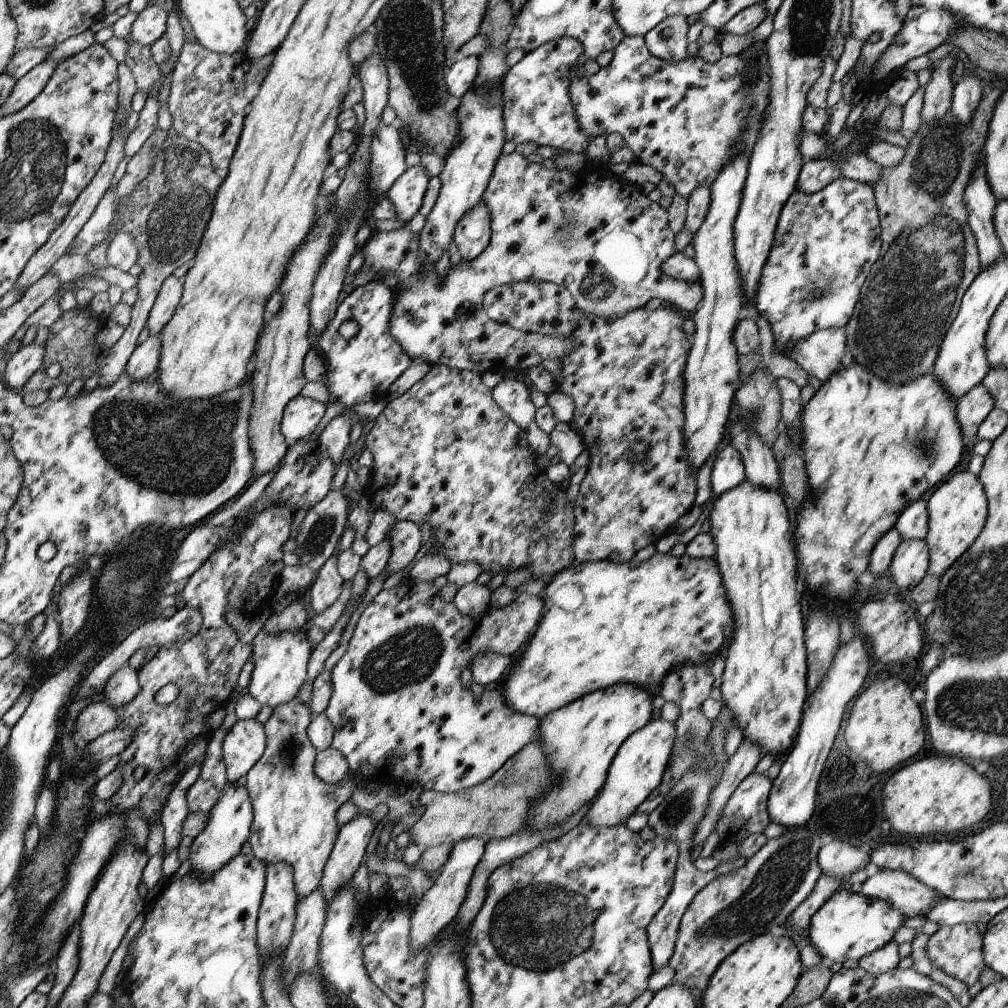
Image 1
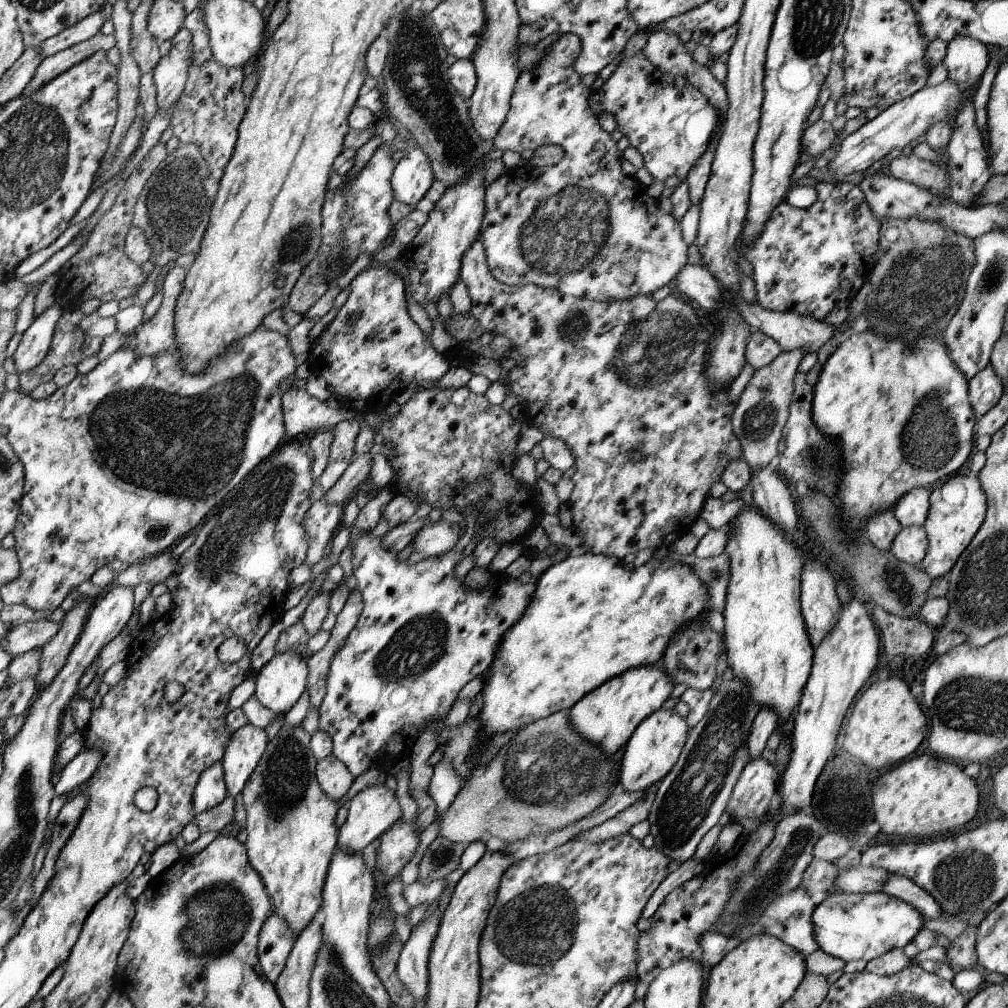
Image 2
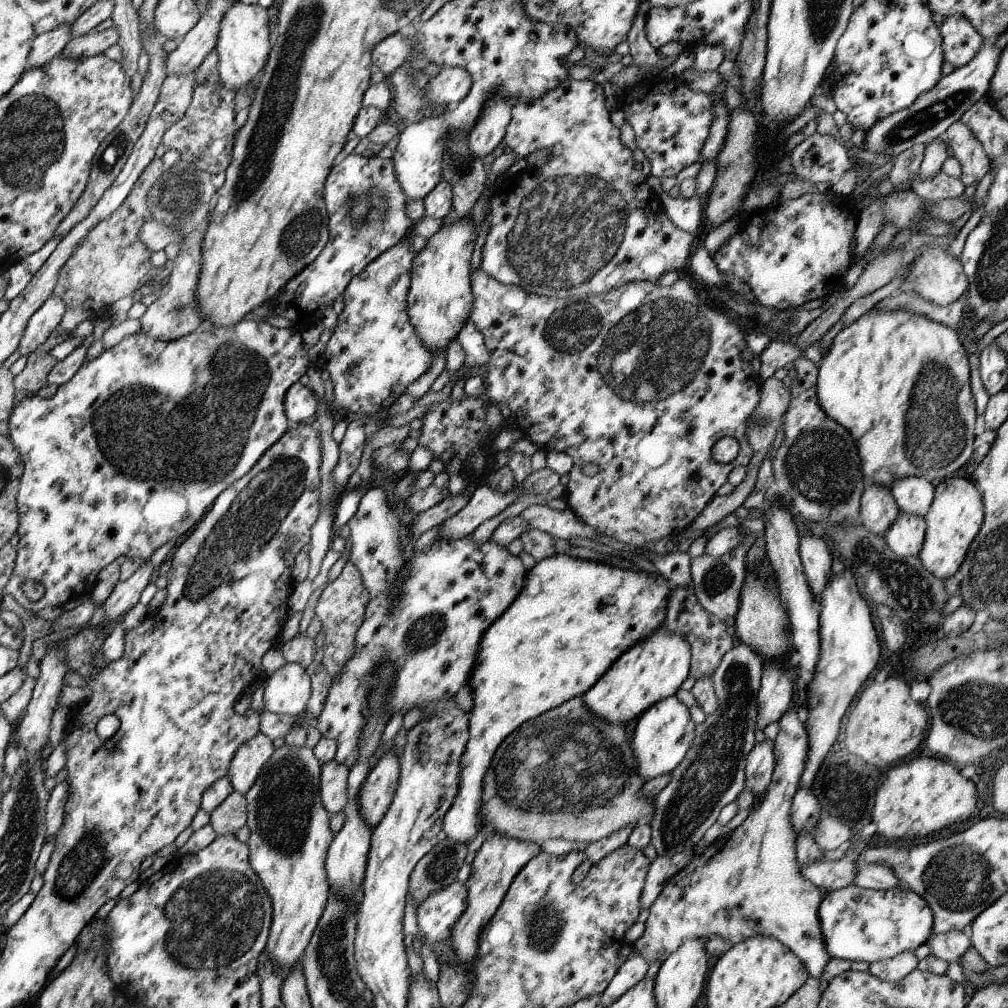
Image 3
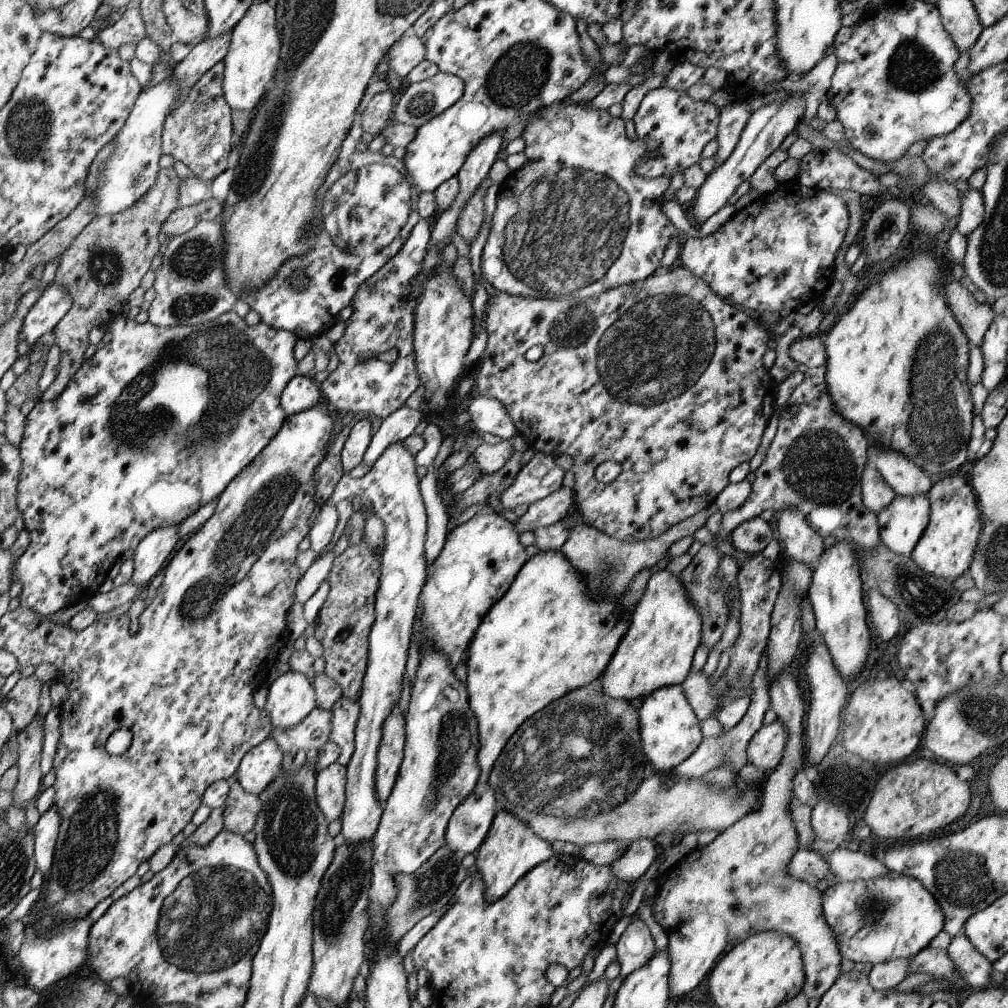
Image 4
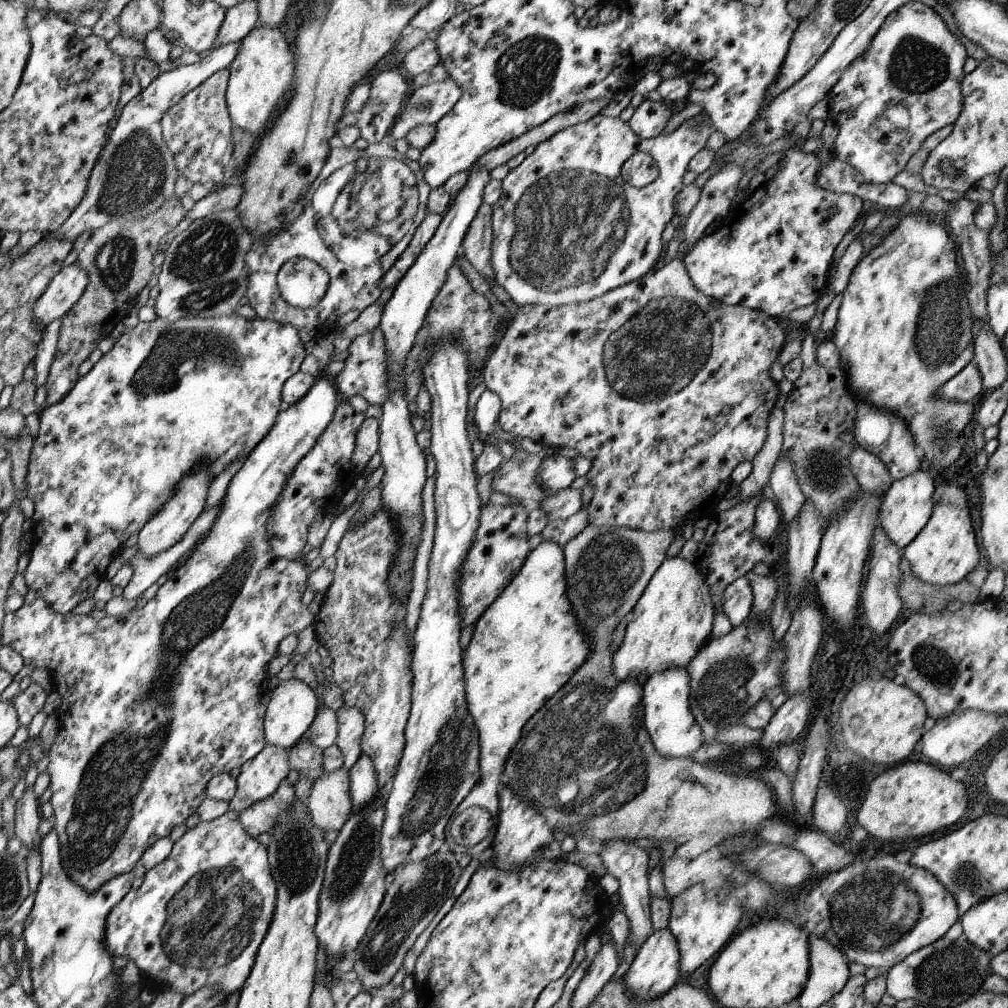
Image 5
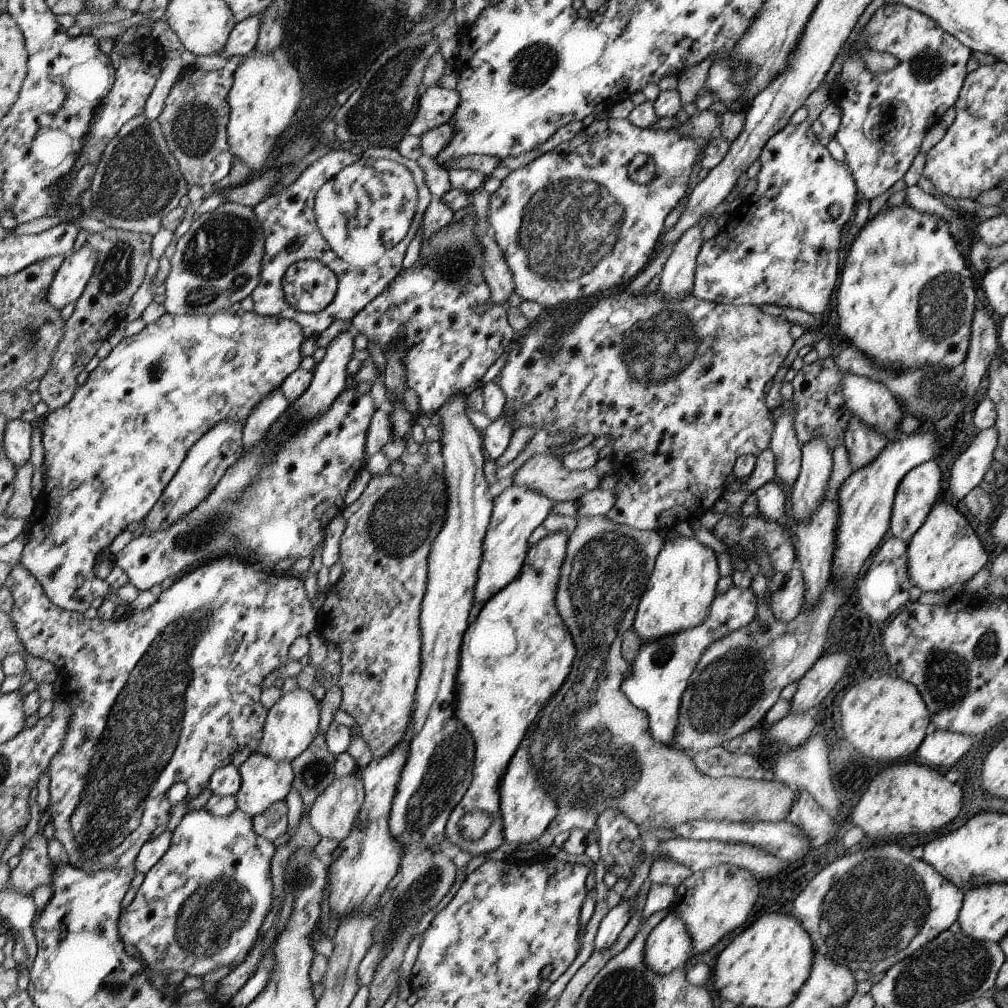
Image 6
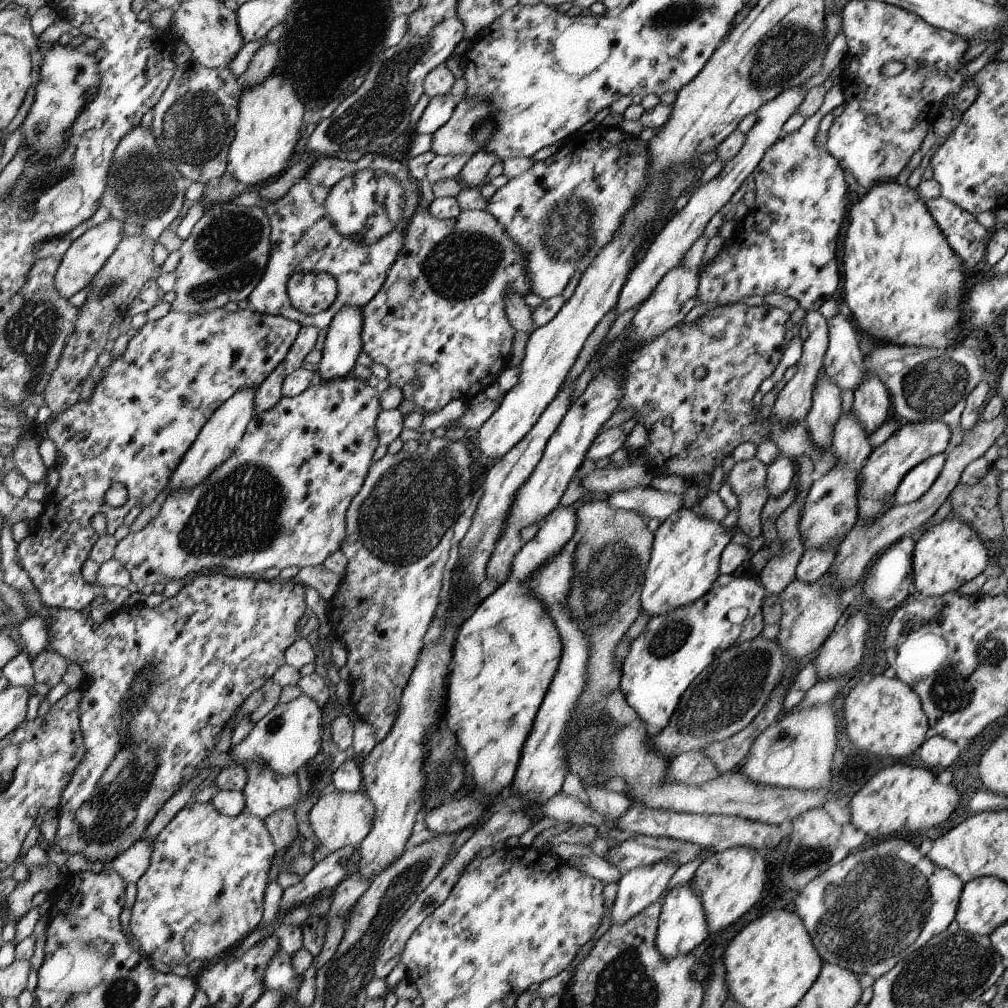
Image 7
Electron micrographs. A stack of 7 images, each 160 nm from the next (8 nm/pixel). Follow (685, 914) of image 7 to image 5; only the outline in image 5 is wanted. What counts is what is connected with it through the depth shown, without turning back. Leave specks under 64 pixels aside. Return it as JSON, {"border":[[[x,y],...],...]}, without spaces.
{"border":[[[670,929],[654,931],[639,948],[624,975],[623,980],[627,987],[627,994],[636,1001],[653,1001],[666,994],[675,986],[678,980],[683,979],[681,977],[679,960],[680,953],[677,942]]]}

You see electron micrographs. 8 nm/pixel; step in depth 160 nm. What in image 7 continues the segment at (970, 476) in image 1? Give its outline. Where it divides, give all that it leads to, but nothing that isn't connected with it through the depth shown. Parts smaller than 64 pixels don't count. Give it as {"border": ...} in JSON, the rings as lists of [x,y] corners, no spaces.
{"border":[[[952,516],[922,532],[915,542],[912,559],[913,584],[922,597],[954,593],[964,583],[982,574],[988,566],[988,549],[972,526]]]}

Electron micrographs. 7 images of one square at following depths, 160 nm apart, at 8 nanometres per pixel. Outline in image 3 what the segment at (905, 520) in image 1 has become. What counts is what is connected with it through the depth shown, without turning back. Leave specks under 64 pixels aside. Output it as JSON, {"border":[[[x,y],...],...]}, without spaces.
{"border":[[[906,477],[895,480],[889,491],[900,513],[924,517],[933,501],[935,486],[922,477]]]}

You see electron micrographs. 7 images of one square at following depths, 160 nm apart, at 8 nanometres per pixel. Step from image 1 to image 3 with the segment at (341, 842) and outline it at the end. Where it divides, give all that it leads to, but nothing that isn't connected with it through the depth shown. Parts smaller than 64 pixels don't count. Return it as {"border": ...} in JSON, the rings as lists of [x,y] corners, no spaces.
{"border":[[[389,751],[372,769],[360,792],[360,810],[372,830],[393,804],[398,784],[398,758]]]}

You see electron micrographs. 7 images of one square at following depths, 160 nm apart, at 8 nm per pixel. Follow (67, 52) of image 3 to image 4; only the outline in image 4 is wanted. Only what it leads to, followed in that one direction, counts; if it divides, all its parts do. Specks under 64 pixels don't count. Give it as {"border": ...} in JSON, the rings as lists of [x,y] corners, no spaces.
{"border":[[[128,7],[123,15],[108,18],[104,29],[95,38],[102,46],[117,49],[125,44],[137,45],[145,40],[145,26],[138,8]]]}

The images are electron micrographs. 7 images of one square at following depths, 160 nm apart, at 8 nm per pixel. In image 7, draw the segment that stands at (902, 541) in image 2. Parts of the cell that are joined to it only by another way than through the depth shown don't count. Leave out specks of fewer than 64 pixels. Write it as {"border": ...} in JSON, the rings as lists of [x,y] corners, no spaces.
{"border":[[[945,453],[934,455],[907,472],[896,489],[893,505],[907,505],[919,501],[937,481],[946,457]]]}

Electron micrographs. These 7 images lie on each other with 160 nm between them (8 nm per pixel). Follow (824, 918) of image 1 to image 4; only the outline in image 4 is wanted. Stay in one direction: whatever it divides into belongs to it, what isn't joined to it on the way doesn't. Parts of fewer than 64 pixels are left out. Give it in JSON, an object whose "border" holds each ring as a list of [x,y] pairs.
{"border":[[[892,871],[880,878],[836,883],[823,892],[821,905],[840,956],[855,963],[910,959],[943,931],[944,913],[933,894],[918,879]]]}

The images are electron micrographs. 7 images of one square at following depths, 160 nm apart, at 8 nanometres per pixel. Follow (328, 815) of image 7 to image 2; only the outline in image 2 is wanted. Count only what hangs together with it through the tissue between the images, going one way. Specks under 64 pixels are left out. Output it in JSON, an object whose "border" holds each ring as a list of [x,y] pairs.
{"border":[[[333,755],[319,761],[317,780],[322,791],[330,799],[338,802],[344,801],[349,796],[349,790],[353,788],[353,783],[356,781],[345,763]]]}

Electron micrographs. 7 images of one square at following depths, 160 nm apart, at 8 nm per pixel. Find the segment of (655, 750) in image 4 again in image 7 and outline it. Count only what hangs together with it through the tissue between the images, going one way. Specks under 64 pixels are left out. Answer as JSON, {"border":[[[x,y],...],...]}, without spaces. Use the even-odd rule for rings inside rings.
{"border":[[[720,574],[717,580],[714,581],[712,588],[710,588],[710,590],[702,598],[696,599],[693,603],[690,603],[685,607],[673,610],[672,612],[660,615],[659,617],[650,618],[646,626],[646,630],[644,630],[644,632],[642,632],[636,639],[631,642],[629,651],[623,658],[623,663],[621,664],[621,681],[619,684],[619,689],[624,695],[626,702],[632,706],[632,708],[638,713],[638,716],[647,724],[651,735],[656,734],[656,732],[660,732],[663,728],[666,728],[666,726],[668,726],[672,712],[676,710],[677,706],[679,705],[683,692],[687,689],[687,686],[690,686],[690,684],[692,684],[692,681],[698,676],[698,674],[701,673],[701,670],[707,668],[707,666],[713,661],[714,657],[717,657],[723,650],[726,650],[731,646],[741,645],[742,642],[752,640],[755,636],[761,634],[763,628],[765,627],[762,620],[762,601],[766,595],[768,595],[767,590],[764,588],[764,586],[761,585],[758,577],[754,578],[754,576],[743,577],[734,576],[733,574]],[[742,606],[746,608],[746,618],[744,618],[744,621],[739,625],[732,624],[730,620],[727,620],[727,611],[732,610],[732,608],[734,608],[734,610],[738,610],[738,608],[742,608]]]}

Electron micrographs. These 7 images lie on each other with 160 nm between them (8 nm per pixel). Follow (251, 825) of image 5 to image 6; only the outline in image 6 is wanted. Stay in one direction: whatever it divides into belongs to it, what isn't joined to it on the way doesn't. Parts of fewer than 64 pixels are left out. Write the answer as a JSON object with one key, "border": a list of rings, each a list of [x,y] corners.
{"border":[[[285,801],[275,802],[264,813],[253,816],[253,829],[270,842],[282,836],[287,831],[286,828],[288,828],[288,807]]]}

